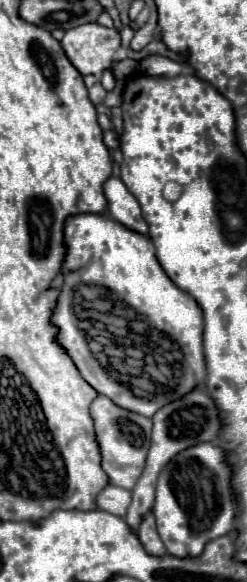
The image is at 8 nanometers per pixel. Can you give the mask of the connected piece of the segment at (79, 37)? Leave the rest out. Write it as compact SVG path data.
M82 24L70 28L60 44L80 74L100 74L112 66L120 32L100 24Z

